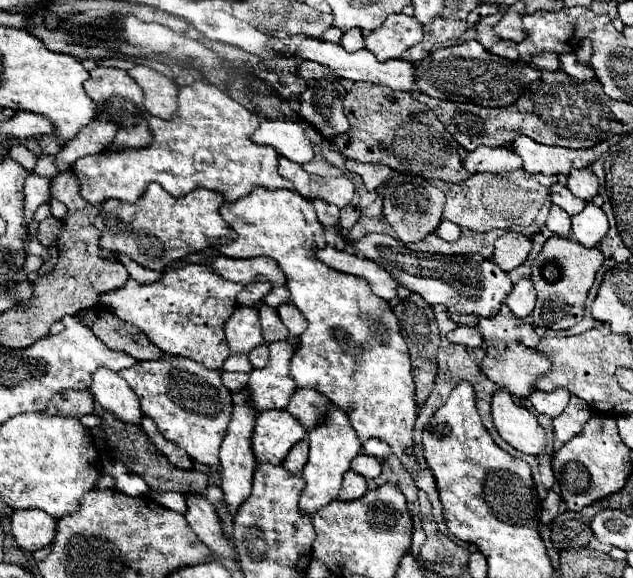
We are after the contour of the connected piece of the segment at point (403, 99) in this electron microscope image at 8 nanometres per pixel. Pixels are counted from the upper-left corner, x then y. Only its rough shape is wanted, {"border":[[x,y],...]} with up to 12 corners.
{"border":[[355,82],[351,128],[357,162],[463,182],[523,166],[511,148],[463,150],[409,94]]}

